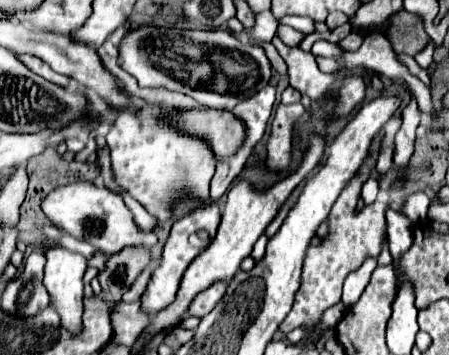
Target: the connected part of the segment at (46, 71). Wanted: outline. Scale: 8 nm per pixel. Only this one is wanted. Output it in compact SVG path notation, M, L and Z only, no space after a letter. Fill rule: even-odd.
M17 54L17 58L19 58L19 60L21 60L29 70L33 70L33 72L39 74L39 76L43 76L45 80L55 82L55 84L59 84L59 86L67 86L67 84L69 84L69 80L67 80L65 76L53 72L51 66L47 66L41 58L35 58L33 54L31 54L31 56L29 56L29 54Z

